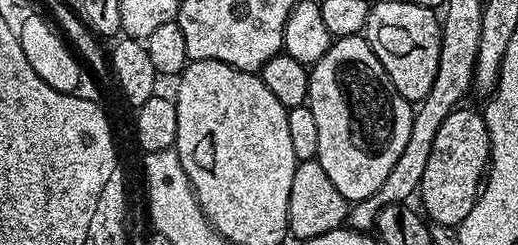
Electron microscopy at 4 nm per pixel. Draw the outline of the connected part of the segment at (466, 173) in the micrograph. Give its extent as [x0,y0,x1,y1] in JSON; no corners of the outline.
[418,109,492,228]

